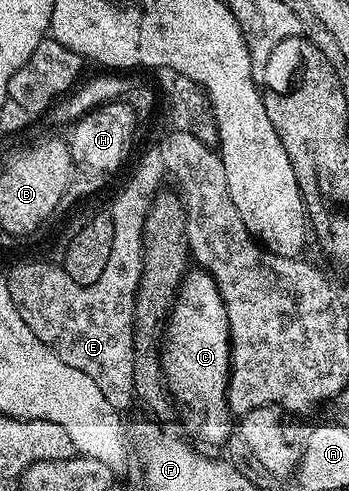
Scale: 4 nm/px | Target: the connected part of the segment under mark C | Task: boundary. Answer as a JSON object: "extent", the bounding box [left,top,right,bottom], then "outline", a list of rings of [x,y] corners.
{"extent":[162,268,236,447],"outline":[[[194,268],[187,273],[178,288],[178,296],[174,300],[170,317],[166,319],[164,341],[162,343],[162,372],[166,380],[166,388],[177,413],[182,413],[182,422],[186,430],[194,438],[207,442],[210,446],[225,447],[227,440],[235,433],[236,422],[230,412],[230,321],[222,294],[218,290],[214,278],[209,272]]]}

